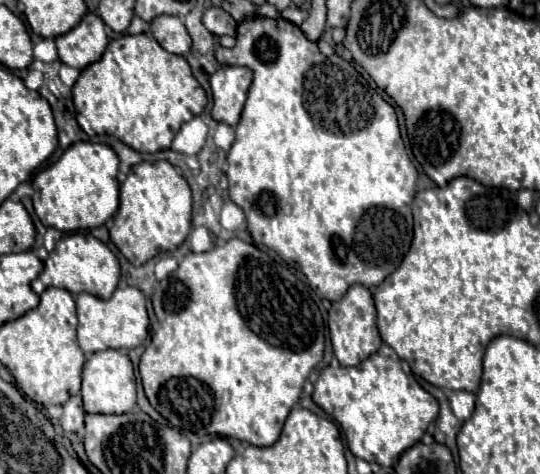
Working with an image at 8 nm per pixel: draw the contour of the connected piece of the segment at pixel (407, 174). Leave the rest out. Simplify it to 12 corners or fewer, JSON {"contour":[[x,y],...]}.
{"contour":[[283,18],[227,154],[255,244],[331,302],[413,238],[395,108]]}

